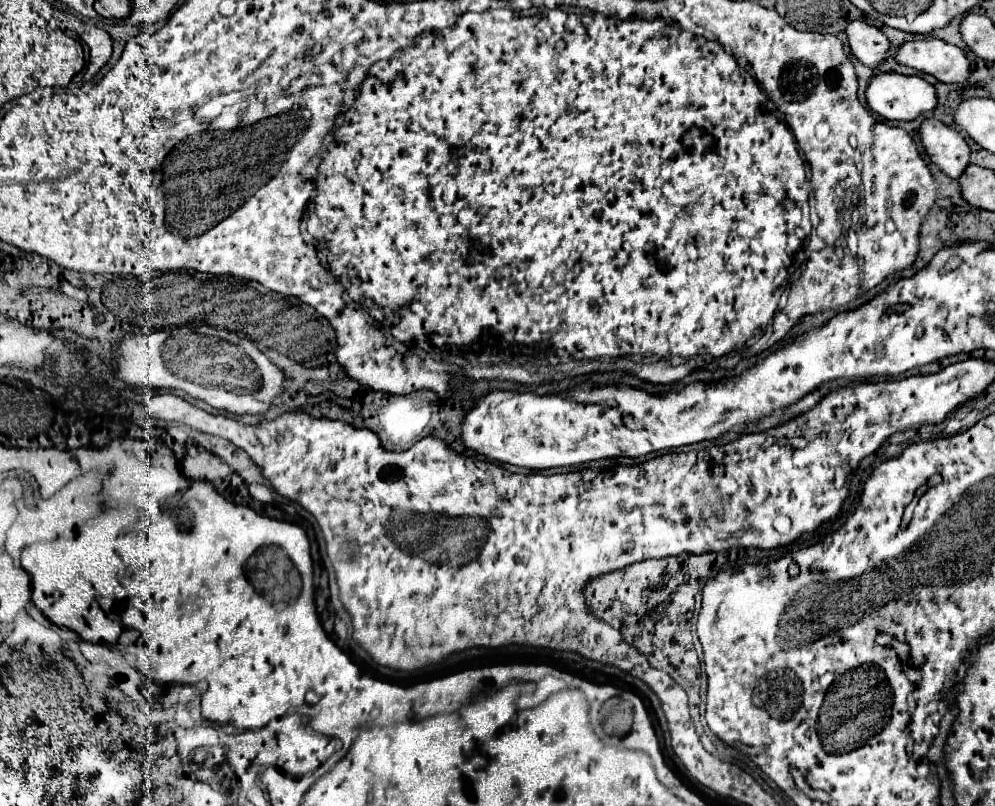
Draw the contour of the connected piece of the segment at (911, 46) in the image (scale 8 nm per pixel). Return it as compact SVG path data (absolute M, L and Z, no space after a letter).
M940 39L904 43L896 51L896 61L920 73L928 73L942 83L964 83L972 71L966 51Z

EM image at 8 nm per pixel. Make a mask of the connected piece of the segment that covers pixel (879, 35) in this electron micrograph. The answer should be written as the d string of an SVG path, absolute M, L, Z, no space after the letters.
M852 21L846 27L848 39L850 39L850 49L852 55L862 61L868 67L878 67L880 63L884 63L888 59L888 51L890 51L890 41L888 37L884 37L884 33L866 23L866 21Z

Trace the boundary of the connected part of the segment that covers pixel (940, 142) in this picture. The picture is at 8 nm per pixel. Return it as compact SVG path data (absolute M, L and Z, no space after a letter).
M924 119L920 137L932 163L936 163L952 179L958 179L962 171L966 171L966 167L970 165L972 149L960 135L960 131L936 119Z

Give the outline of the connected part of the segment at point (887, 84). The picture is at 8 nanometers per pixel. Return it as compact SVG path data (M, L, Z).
M878 73L866 89L866 101L874 113L882 115L884 119L898 121L914 121L918 115L938 107L938 95L932 83L924 81L922 77L906 77L898 73Z

